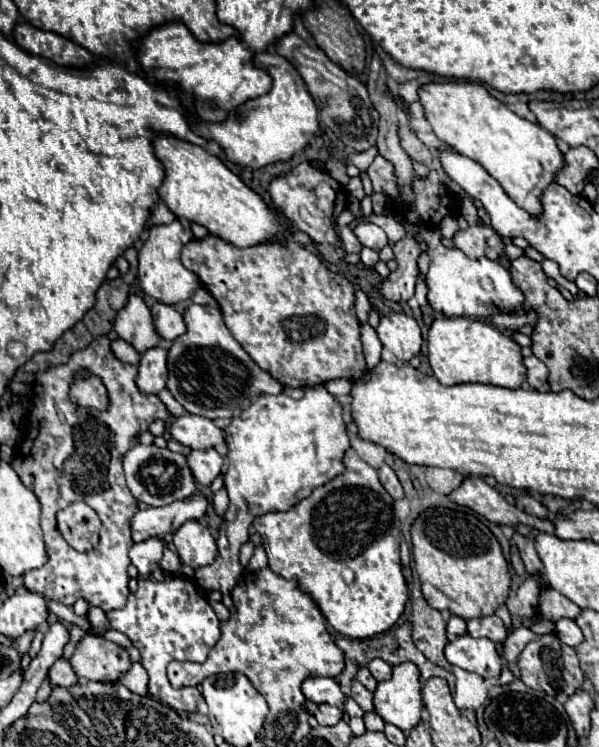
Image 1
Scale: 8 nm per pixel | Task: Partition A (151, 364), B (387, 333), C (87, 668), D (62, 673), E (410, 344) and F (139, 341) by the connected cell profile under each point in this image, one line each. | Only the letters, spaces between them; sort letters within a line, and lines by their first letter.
A
B E
C
D
F

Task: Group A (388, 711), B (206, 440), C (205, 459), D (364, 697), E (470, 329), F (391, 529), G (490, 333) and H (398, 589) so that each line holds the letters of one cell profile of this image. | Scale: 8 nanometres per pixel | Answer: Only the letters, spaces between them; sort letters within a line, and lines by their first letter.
A
B
C
D
E G
F H

